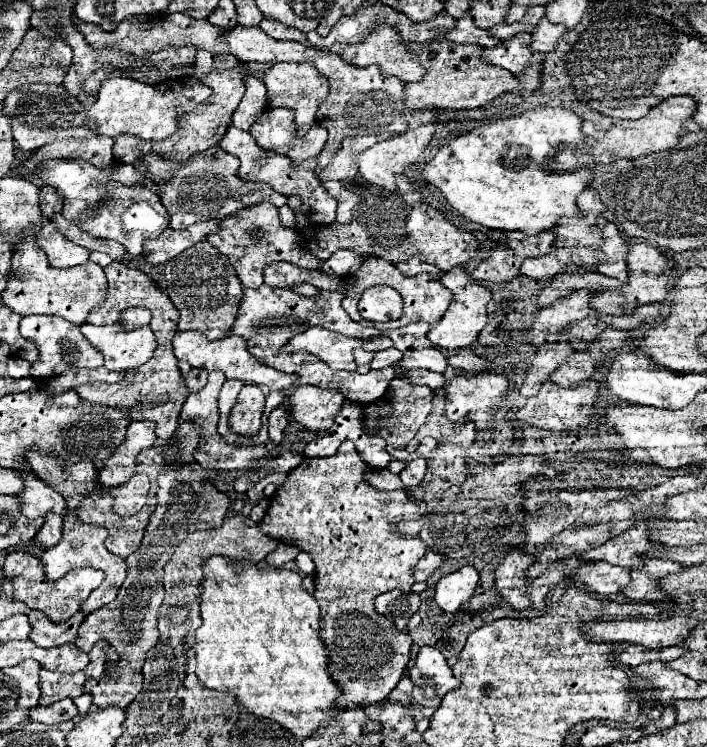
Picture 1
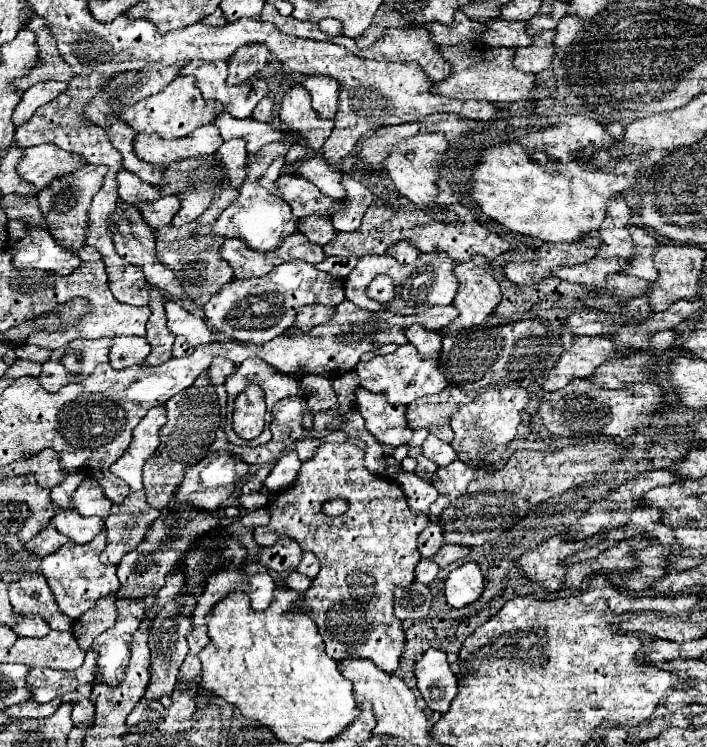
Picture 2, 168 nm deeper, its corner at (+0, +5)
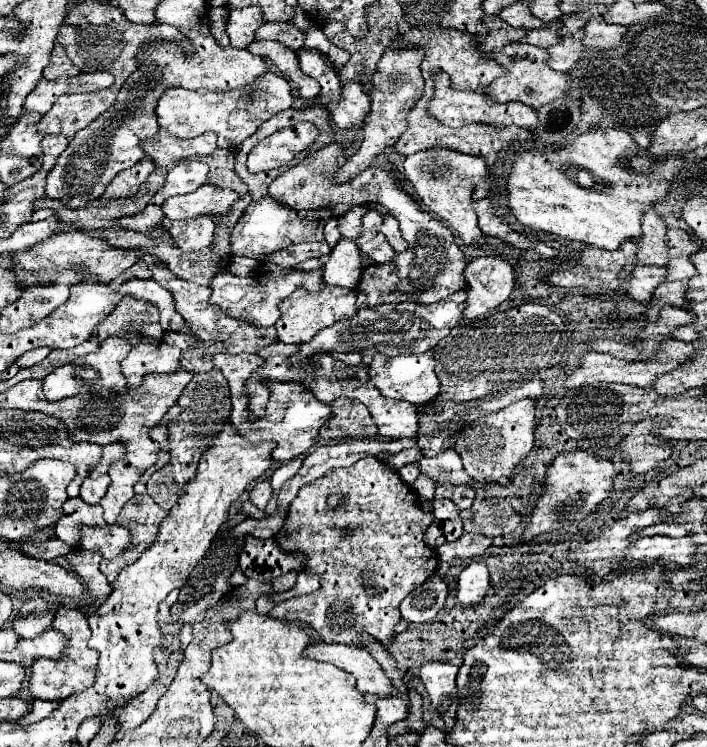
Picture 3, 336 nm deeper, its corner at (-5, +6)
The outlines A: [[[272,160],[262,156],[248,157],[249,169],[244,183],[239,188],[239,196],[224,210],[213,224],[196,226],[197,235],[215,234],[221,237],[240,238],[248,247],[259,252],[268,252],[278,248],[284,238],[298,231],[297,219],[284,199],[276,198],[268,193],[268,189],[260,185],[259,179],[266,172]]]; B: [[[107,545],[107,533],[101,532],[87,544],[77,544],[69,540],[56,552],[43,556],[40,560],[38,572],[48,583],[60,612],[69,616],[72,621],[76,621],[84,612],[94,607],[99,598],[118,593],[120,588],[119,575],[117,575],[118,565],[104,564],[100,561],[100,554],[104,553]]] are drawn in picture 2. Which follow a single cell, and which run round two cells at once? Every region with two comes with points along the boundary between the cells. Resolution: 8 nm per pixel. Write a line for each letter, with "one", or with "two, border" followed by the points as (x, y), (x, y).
A: one
B: one

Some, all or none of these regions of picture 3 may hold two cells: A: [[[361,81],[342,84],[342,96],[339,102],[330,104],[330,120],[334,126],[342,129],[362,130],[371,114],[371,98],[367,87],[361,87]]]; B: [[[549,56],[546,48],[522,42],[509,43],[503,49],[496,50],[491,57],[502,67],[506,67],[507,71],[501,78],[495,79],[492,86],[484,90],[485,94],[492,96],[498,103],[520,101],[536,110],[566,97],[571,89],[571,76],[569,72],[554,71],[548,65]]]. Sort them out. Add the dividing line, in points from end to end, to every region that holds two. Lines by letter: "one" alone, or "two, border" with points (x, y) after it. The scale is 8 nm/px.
A: one
B: one

